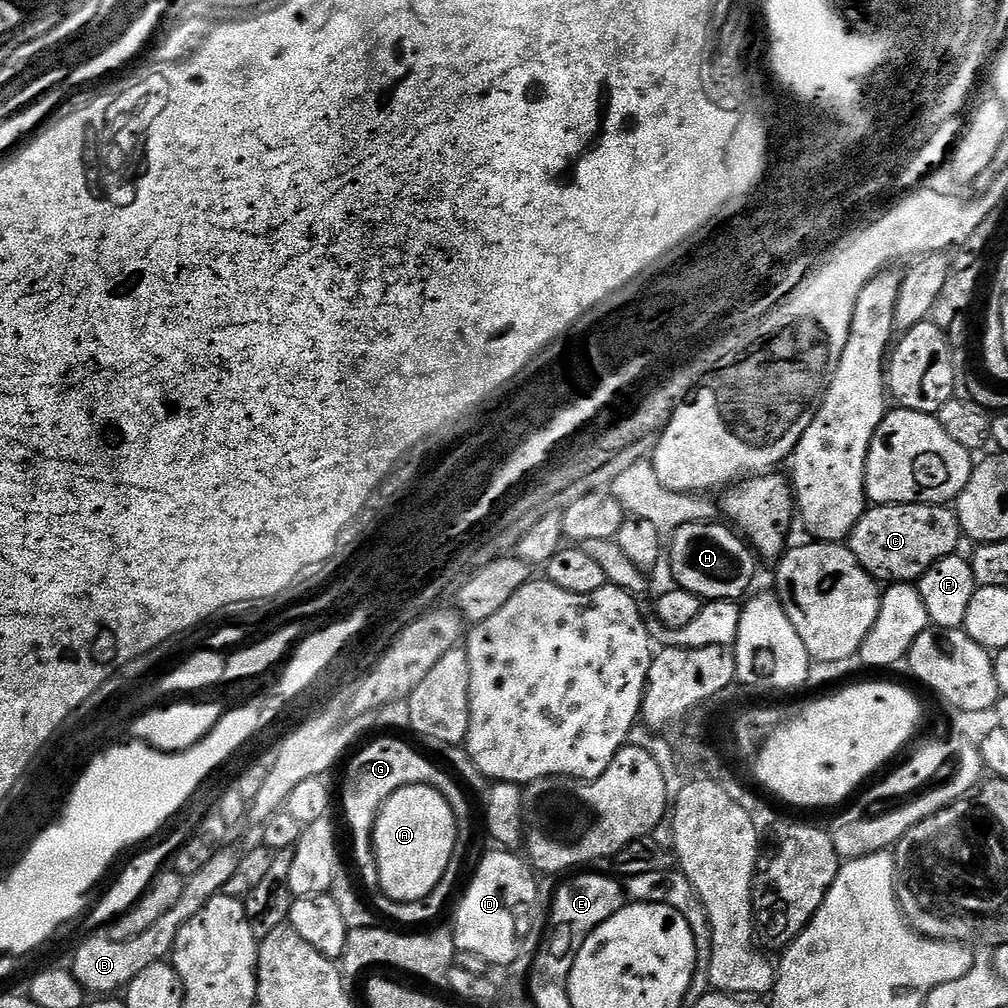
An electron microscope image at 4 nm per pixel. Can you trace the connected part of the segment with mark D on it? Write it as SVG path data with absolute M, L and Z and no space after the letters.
M495 851L488 852L481 858L480 865L456 908L456 917L450 921L450 927L457 952L478 954L478 958L482 958L490 966L507 966L514 962L522 947L520 935L531 924L533 941L543 939L547 911L541 900L536 898L537 877L533 869L528 866L523 868L515 851Z

